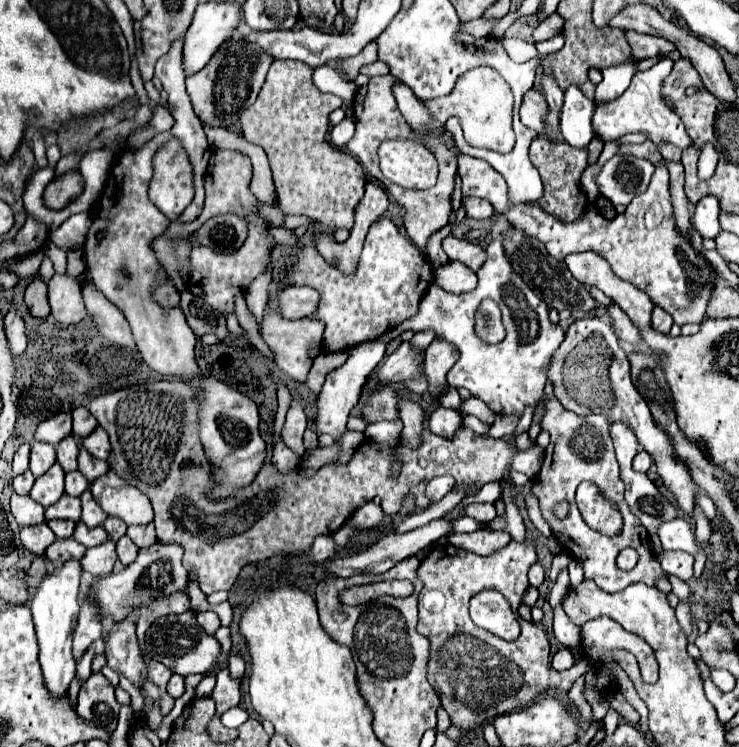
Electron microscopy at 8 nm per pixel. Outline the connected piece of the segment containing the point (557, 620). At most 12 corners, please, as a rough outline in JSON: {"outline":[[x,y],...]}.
{"outline":[[554,608],[554,636],[566,646],[580,646],[580,628],[570,624],[562,610]]}

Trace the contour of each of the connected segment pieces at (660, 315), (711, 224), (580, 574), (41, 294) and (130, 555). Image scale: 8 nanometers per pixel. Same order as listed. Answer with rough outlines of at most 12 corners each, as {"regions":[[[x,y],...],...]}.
{"regions":[[[654,308],[652,326],[658,332],[670,332],[672,316]],[[704,196],[694,206],[692,226],[702,238],[716,238],[720,204]],[[573,559],[568,565],[570,586],[584,580],[582,564]],[[34,278],[24,304],[34,318],[48,318],[48,288]],[[128,536],[116,542],[118,560],[126,566],[136,560],[138,548]]]}

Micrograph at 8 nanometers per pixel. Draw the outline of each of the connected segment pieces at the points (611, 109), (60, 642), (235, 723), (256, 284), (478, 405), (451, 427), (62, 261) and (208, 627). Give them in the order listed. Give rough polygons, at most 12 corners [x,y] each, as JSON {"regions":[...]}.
{"regions":[[[674,62],[634,74],[622,96],[600,102],[594,132],[616,140],[642,132],[654,144],[692,146],[662,100]],[[80,562],[46,576],[30,610],[50,696],[76,674]],[[230,708],[222,714],[222,724],[240,728],[248,720],[242,708]],[[270,272],[252,282],[246,292],[248,308],[256,316],[259,329],[268,302]],[[478,398],[462,404],[462,412],[480,418],[486,426],[494,424],[494,412]],[[440,406],[430,414],[432,434],[452,438],[462,414]],[[50,239],[42,247],[55,272],[66,273],[66,252]],[[198,612],[196,620],[210,636],[220,628],[218,614]]]}

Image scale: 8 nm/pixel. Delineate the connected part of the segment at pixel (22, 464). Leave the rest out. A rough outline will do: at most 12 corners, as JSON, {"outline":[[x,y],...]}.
{"outline":[[22,444],[14,454],[14,474],[28,470],[30,446]]}

